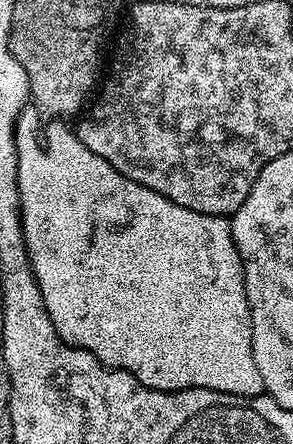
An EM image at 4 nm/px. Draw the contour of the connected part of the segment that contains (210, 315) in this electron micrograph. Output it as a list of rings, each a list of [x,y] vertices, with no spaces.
[[[25,107],[20,112],[20,118],[16,124],[16,150],[18,151],[18,191],[20,192],[20,226],[24,228],[24,242],[28,248],[28,264],[32,266],[32,274],[36,276],[38,287],[42,291],[42,303],[46,303],[46,311],[50,315],[50,323],[54,323],[54,331],[58,331],[61,339],[72,345],[75,349],[85,349],[90,351],[90,355],[94,355],[109,369],[121,369],[130,375],[134,375],[134,379],[138,379],[146,387],[151,389],[161,389],[167,393],[177,389],[213,389],[219,393],[229,393],[230,395],[238,395],[239,397],[259,397],[264,393],[264,384],[262,383],[262,375],[258,375],[258,363],[254,363],[254,351],[252,350],[252,316],[250,315],[250,307],[248,306],[248,296],[246,295],[246,287],[244,286],[244,264],[238,255],[238,247],[232,238],[232,227],[228,217],[215,217],[214,215],[206,215],[198,211],[190,211],[186,207],[182,207],[178,203],[174,203],[170,199],[166,199],[162,195],[158,195],[158,191],[150,191],[150,187],[146,187],[142,183],[138,183],[134,179],[126,179],[126,175],[122,175],[118,171],[114,171],[114,167],[110,167],[110,163],[106,163],[106,159],[102,159],[98,155],[94,155],[94,151],[90,151],[90,147],[86,147],[86,143],[82,143],[76,138],[75,132],[71,128],[68,129],[63,120],[52,119],[47,122],[48,130],[45,131],[44,145],[40,142],[40,124],[42,118],[35,108]]]

